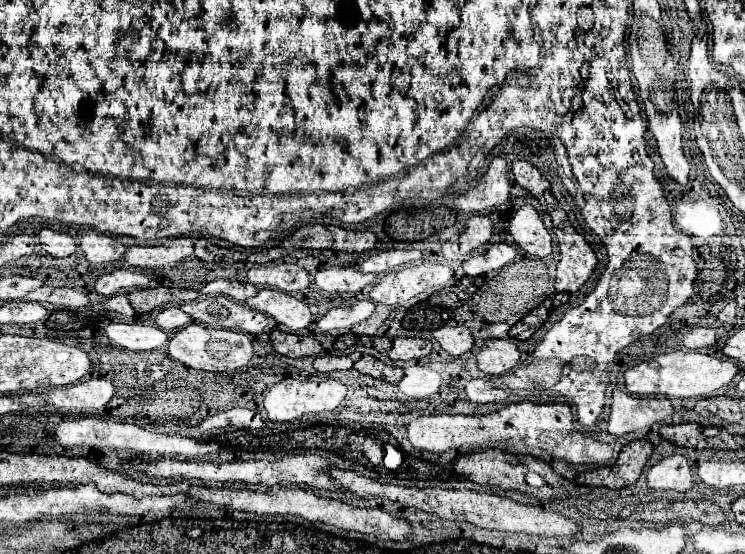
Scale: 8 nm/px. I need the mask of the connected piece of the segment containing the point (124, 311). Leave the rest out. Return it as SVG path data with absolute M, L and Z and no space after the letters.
M126 295L110 297L110 299L106 299L106 301L102 303L102 307L104 307L106 311L114 311L114 313L120 313L120 315L124 315L124 317L132 317L132 315L134 315L134 309L130 307Z

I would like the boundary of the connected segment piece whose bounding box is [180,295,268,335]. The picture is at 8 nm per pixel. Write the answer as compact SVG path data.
M218 295L218 299L206 297L202 301L188 301L180 307L192 317L192 321L210 325L214 329L234 329L258 335L268 325L264 313L258 313L256 309L250 309L222 295Z

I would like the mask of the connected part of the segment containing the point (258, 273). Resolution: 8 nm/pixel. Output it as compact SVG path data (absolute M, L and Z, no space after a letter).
M274 265L274 267L252 267L248 271L248 281L258 287L270 287L284 293L300 291L310 285L308 271L298 265Z

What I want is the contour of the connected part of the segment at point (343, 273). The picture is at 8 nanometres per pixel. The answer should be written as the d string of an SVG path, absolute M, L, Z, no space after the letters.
M350 267L322 269L314 277L316 285L328 293L356 293L374 281L372 273L360 273Z

